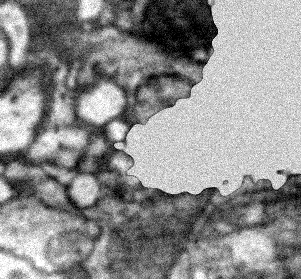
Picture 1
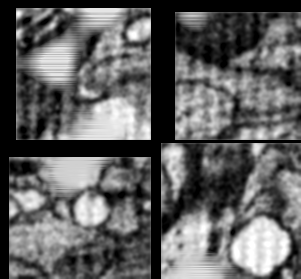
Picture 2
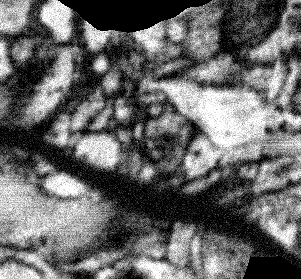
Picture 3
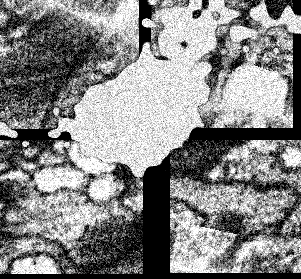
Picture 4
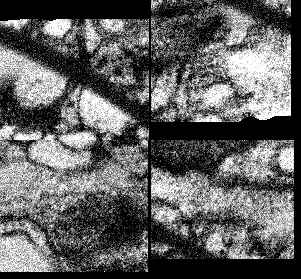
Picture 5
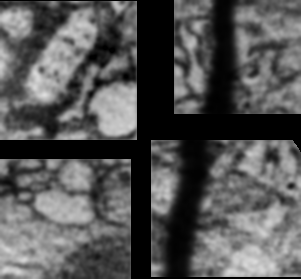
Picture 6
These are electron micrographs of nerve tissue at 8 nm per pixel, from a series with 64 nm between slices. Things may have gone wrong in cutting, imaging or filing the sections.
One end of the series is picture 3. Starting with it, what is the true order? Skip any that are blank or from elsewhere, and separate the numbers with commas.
3, 6, 5, 4, 2, 1

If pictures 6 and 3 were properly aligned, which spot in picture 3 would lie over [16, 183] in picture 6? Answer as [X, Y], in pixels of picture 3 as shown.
[18, 161]

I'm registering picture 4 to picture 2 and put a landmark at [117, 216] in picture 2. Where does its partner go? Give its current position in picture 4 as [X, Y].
[132, 196]

